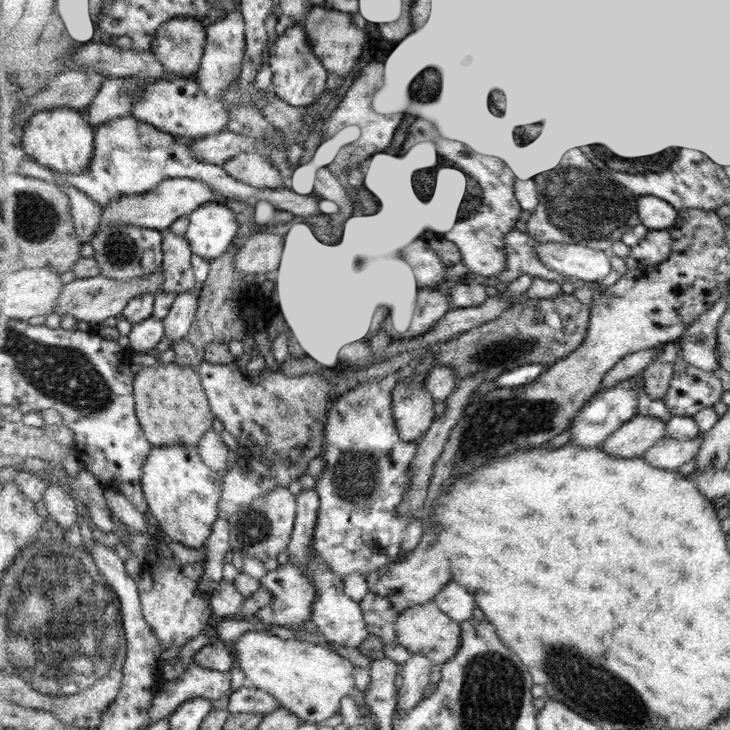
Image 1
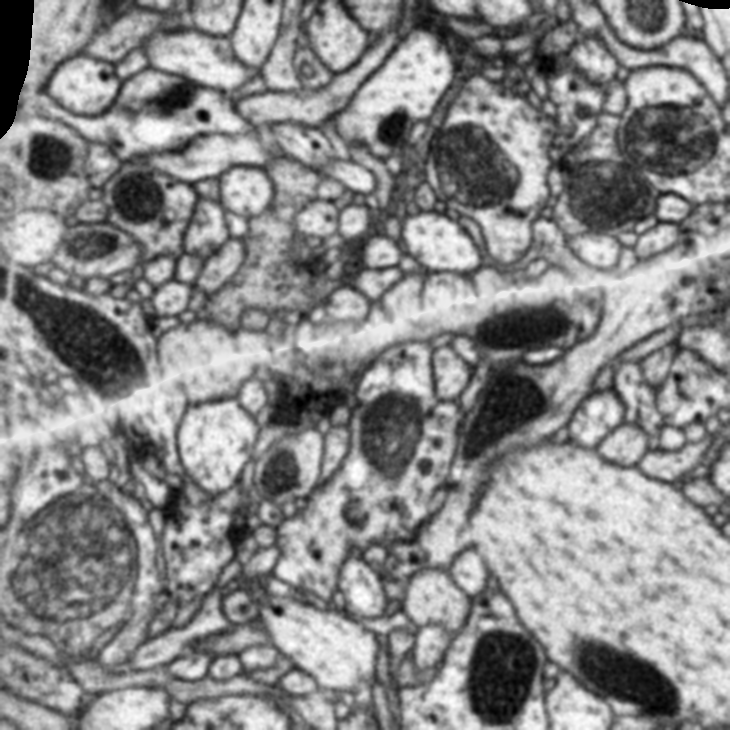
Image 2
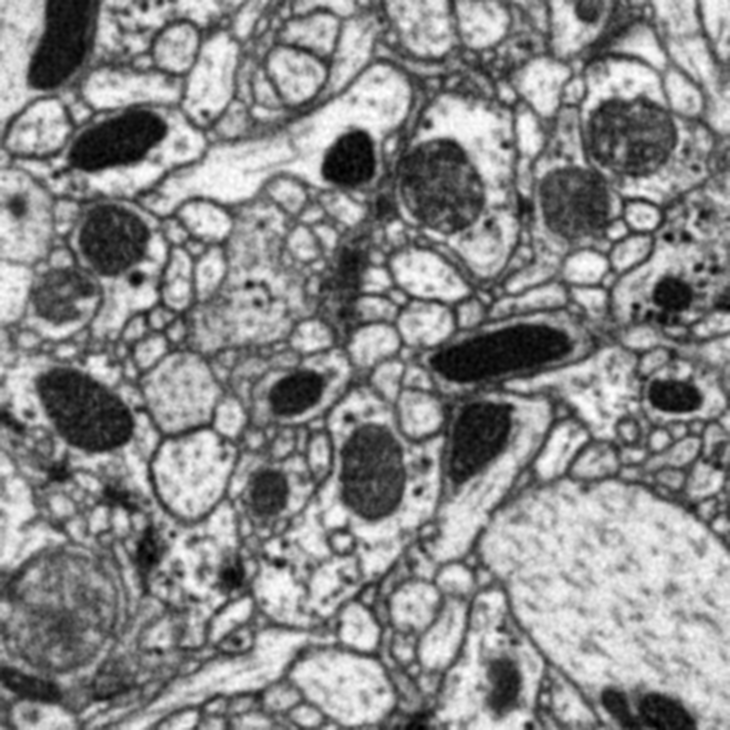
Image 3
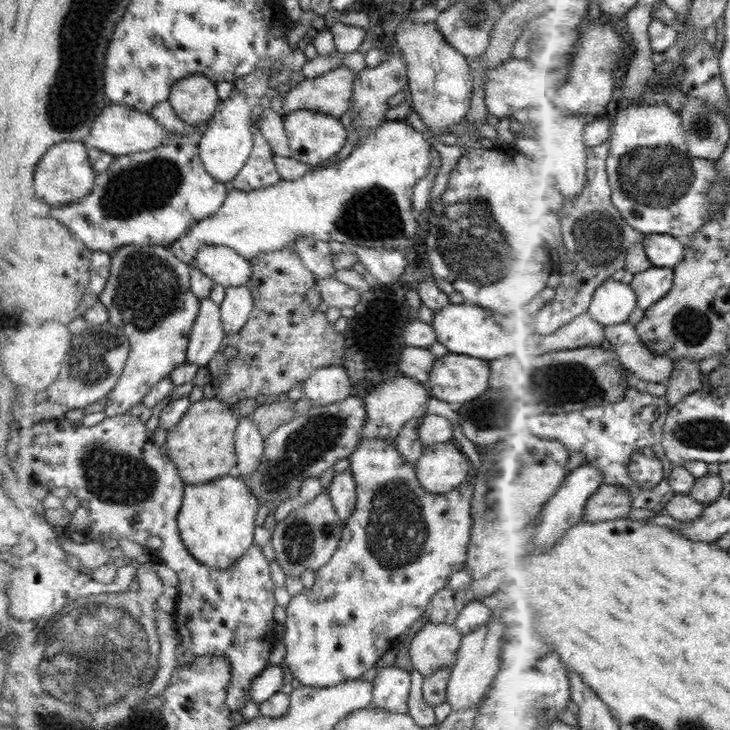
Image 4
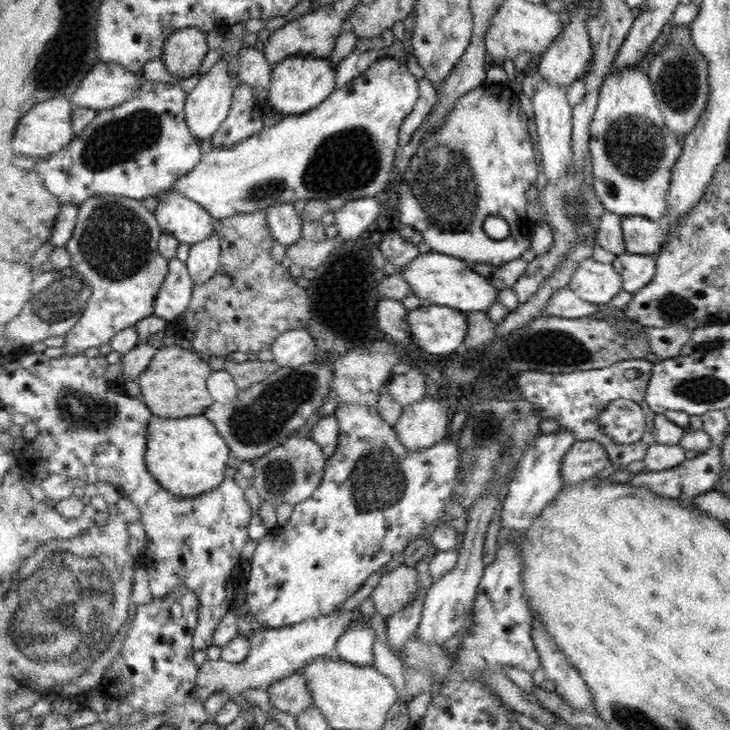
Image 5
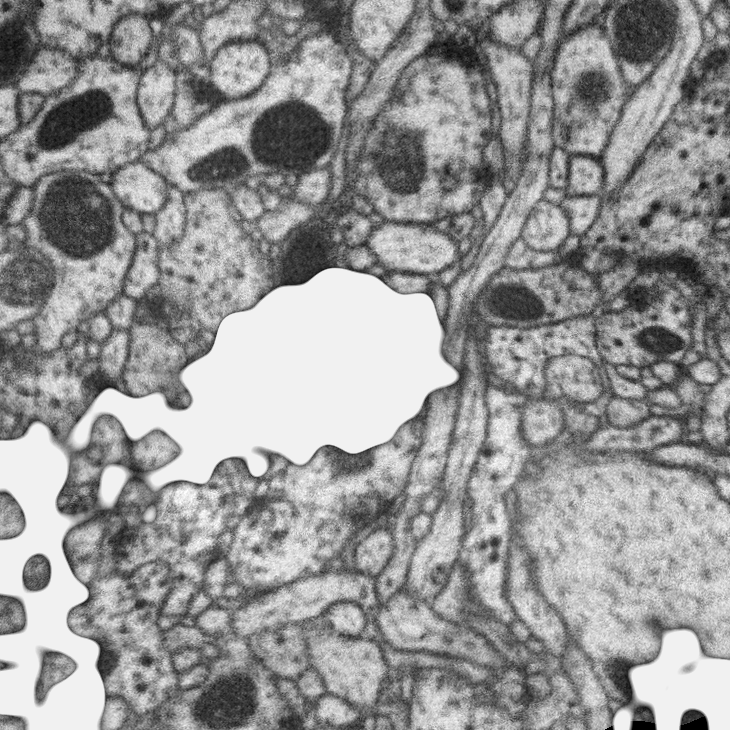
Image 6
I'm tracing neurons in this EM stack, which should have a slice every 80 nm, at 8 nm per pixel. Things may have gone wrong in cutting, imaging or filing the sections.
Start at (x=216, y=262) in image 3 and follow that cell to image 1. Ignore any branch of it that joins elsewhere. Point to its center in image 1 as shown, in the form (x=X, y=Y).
(x=178, y=326)

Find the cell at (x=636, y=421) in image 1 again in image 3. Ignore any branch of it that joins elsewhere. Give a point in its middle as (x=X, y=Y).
(x=600, y=461)

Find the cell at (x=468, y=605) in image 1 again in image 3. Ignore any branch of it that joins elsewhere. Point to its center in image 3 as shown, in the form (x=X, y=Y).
(x=456, y=579)

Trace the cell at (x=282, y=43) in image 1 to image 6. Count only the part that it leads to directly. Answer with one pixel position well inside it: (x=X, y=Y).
(x=238, y=70)

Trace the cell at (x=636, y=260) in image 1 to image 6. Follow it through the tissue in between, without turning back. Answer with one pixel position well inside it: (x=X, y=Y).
(x=583, y=212)

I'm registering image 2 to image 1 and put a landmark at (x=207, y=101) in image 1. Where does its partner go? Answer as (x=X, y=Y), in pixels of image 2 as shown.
(x=243, y=60)

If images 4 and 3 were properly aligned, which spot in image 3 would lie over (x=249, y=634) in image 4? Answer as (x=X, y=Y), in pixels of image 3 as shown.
(x=215, y=572)

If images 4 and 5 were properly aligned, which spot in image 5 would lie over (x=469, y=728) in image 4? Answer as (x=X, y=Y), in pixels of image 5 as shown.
(x=433, y=677)

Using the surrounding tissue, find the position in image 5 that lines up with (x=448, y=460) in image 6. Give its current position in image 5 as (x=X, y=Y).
(x=474, y=501)

